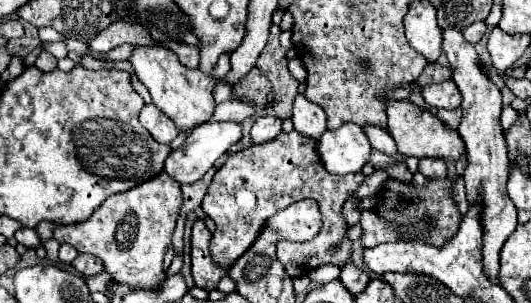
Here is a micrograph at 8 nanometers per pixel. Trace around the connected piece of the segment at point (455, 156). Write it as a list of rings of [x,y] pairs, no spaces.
[[[388,101],[388,127],[390,133],[398,145],[398,151],[404,157],[416,157],[416,159],[424,159],[424,157],[434,157],[434,159],[444,159],[444,161],[458,161],[462,157],[466,157],[464,151],[464,141],[460,139],[456,129],[450,129],[444,121],[440,121],[436,115],[432,115],[430,111],[420,109],[418,105],[414,105],[412,101]]]

